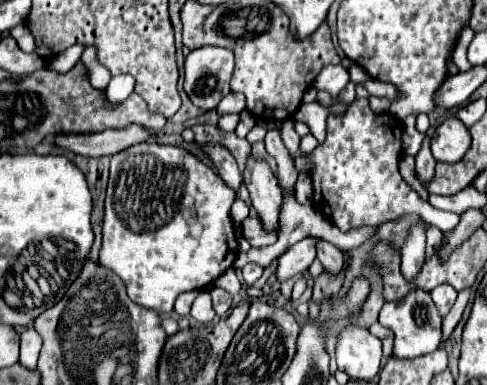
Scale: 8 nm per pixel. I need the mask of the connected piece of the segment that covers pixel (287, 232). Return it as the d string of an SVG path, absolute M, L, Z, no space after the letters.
M285 194L283 206L281 206L281 232L279 232L277 242L273 246L267 246L267 248L249 248L249 252L243 252L243 254L237 256L235 264L239 266L239 262L241 264L255 262L259 266L267 266L271 260L279 258L279 254L283 254L289 246L293 246L295 242L299 242L299 240L307 237L323 238L341 248L341 250L353 250L353 248L361 246L363 242L367 242L369 238L373 238L375 232L377 232L377 228L379 226L375 226L375 228L355 228L355 230L349 230L349 232L342 232L331 220L323 216L321 212L317 212L313 206L303 206L295 198L291 198L289 194Z

